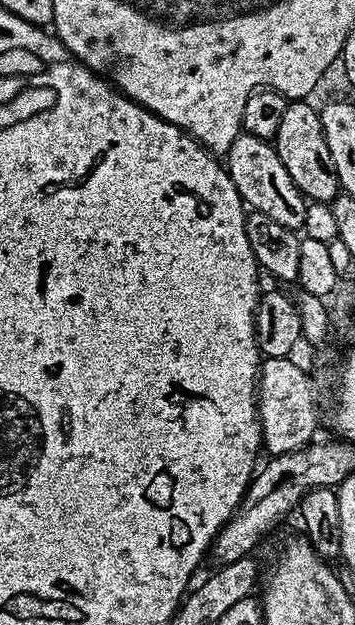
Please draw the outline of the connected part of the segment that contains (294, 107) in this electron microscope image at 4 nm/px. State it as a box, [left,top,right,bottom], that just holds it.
[275,99,339,202]

